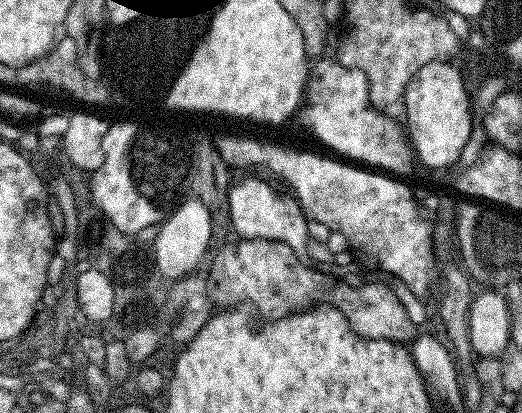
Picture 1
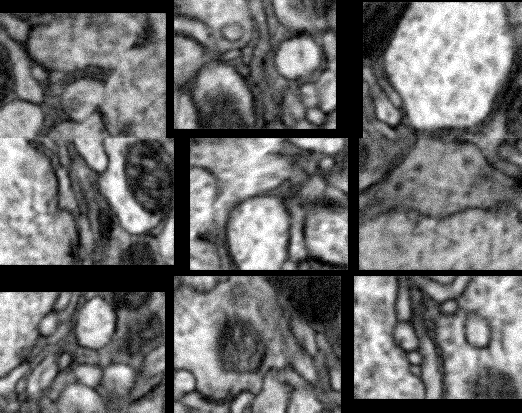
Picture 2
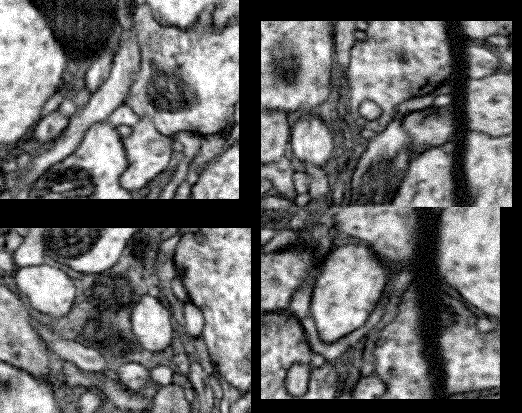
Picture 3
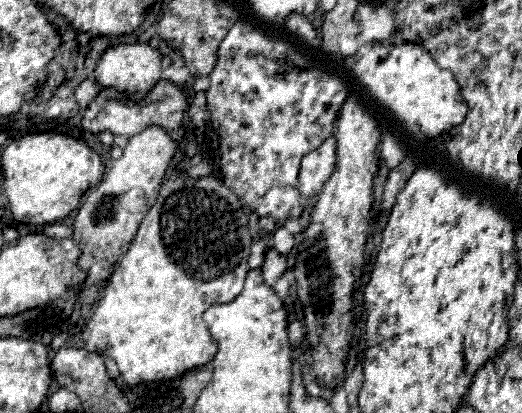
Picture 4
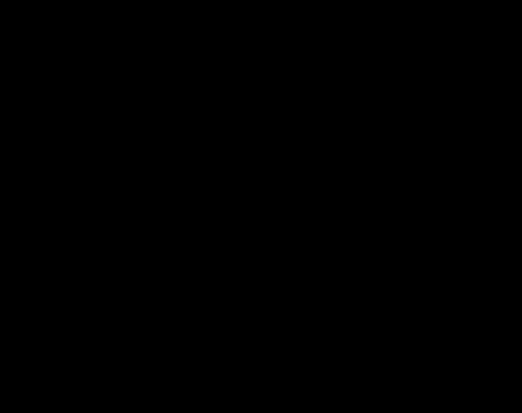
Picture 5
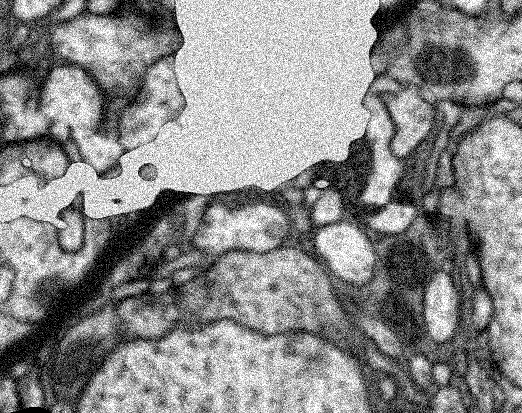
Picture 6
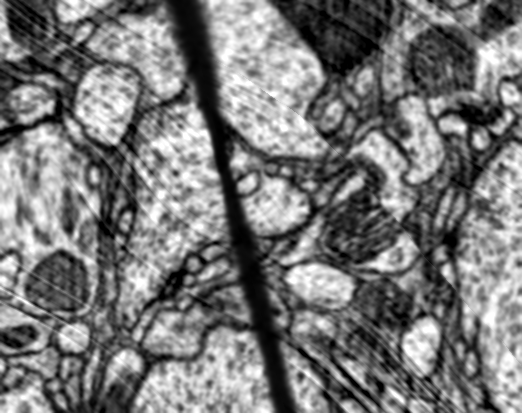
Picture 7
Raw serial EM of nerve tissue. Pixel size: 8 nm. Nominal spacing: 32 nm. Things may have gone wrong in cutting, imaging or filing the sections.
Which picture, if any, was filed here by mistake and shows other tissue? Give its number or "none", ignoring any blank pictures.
4

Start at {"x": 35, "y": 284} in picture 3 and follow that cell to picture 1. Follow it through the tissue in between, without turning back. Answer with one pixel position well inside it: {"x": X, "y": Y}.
{"x": 182, "y": 244}

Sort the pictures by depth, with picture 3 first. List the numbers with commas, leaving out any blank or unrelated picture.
3, 6, 2, 7, 1

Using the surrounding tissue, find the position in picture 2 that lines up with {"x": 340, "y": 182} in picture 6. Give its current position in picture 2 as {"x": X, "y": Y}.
{"x": 154, "y": 190}

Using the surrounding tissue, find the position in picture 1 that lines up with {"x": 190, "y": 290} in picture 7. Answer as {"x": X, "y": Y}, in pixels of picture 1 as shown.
{"x": 343, "y": 269}

